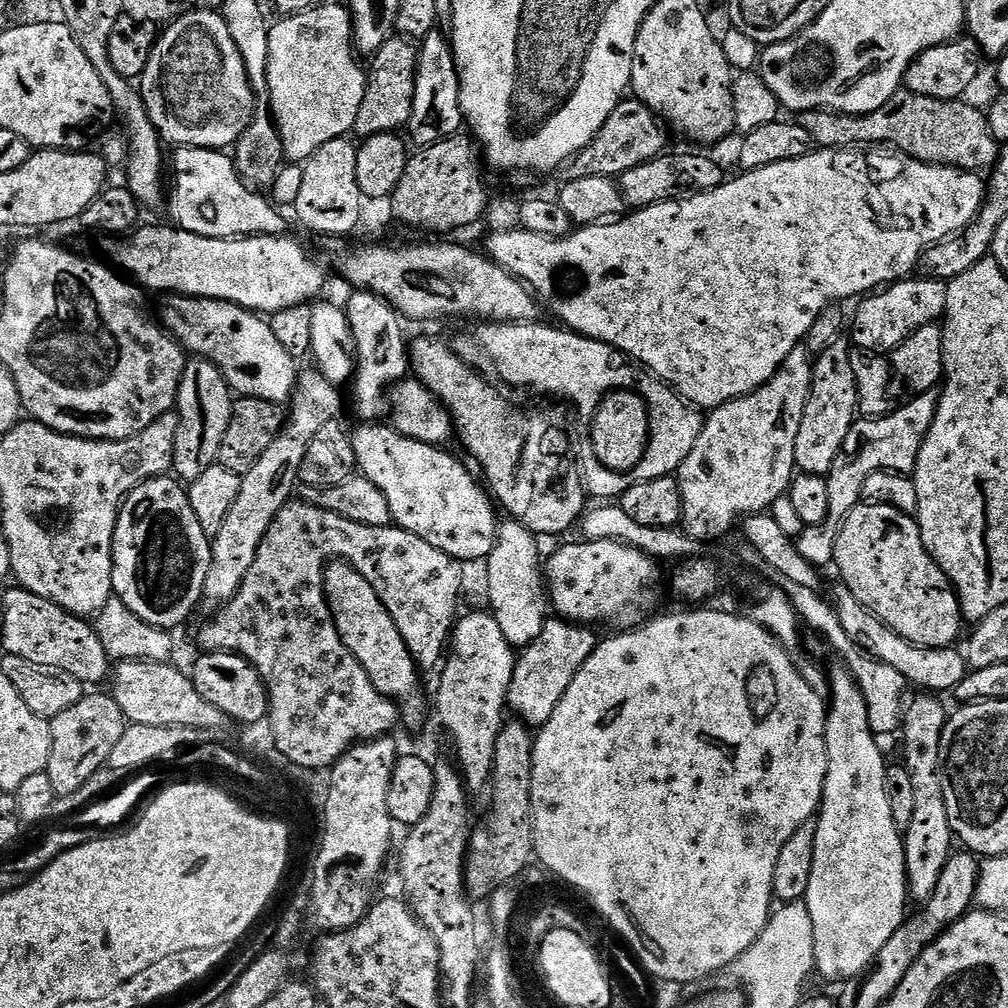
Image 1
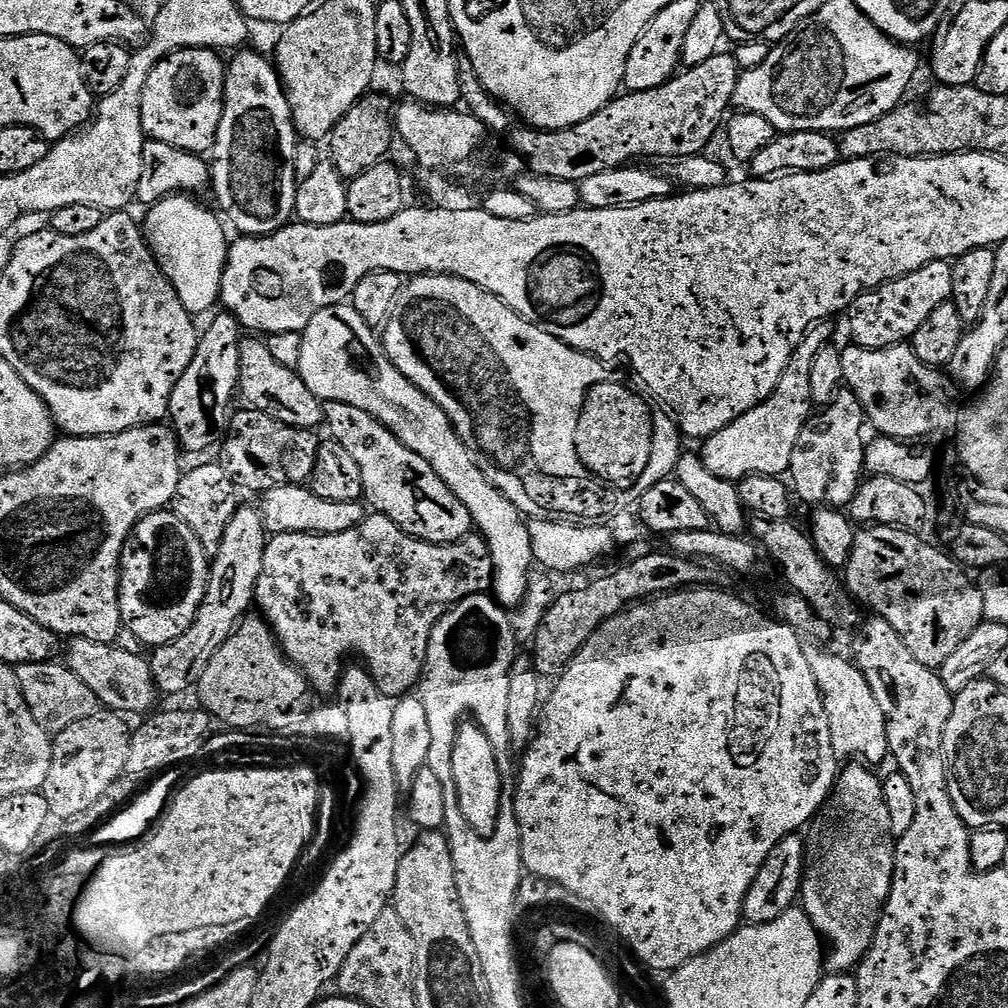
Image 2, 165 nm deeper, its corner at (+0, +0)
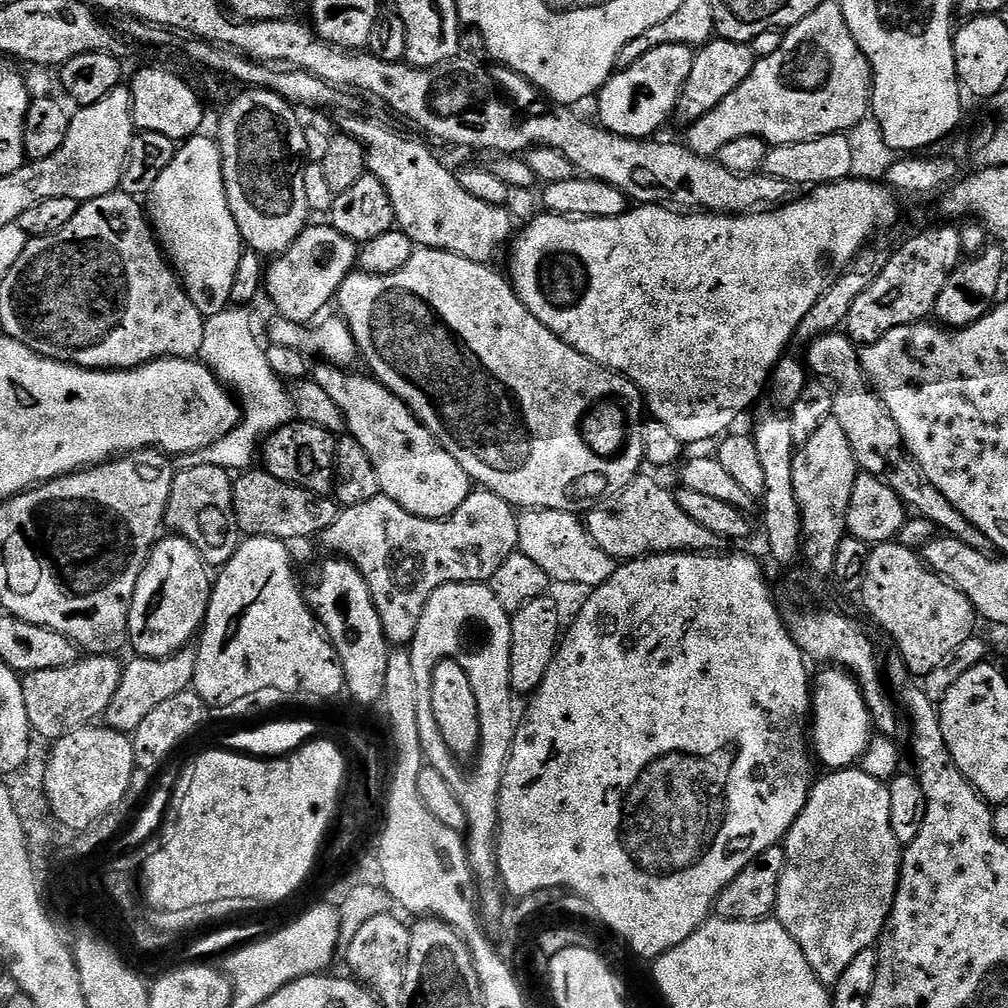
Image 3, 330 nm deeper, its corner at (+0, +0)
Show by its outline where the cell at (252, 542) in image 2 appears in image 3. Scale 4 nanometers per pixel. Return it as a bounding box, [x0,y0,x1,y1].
[102,646,196,734]

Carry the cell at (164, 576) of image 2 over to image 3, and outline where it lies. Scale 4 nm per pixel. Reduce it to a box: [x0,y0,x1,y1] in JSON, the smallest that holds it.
[128,534,213,660]

